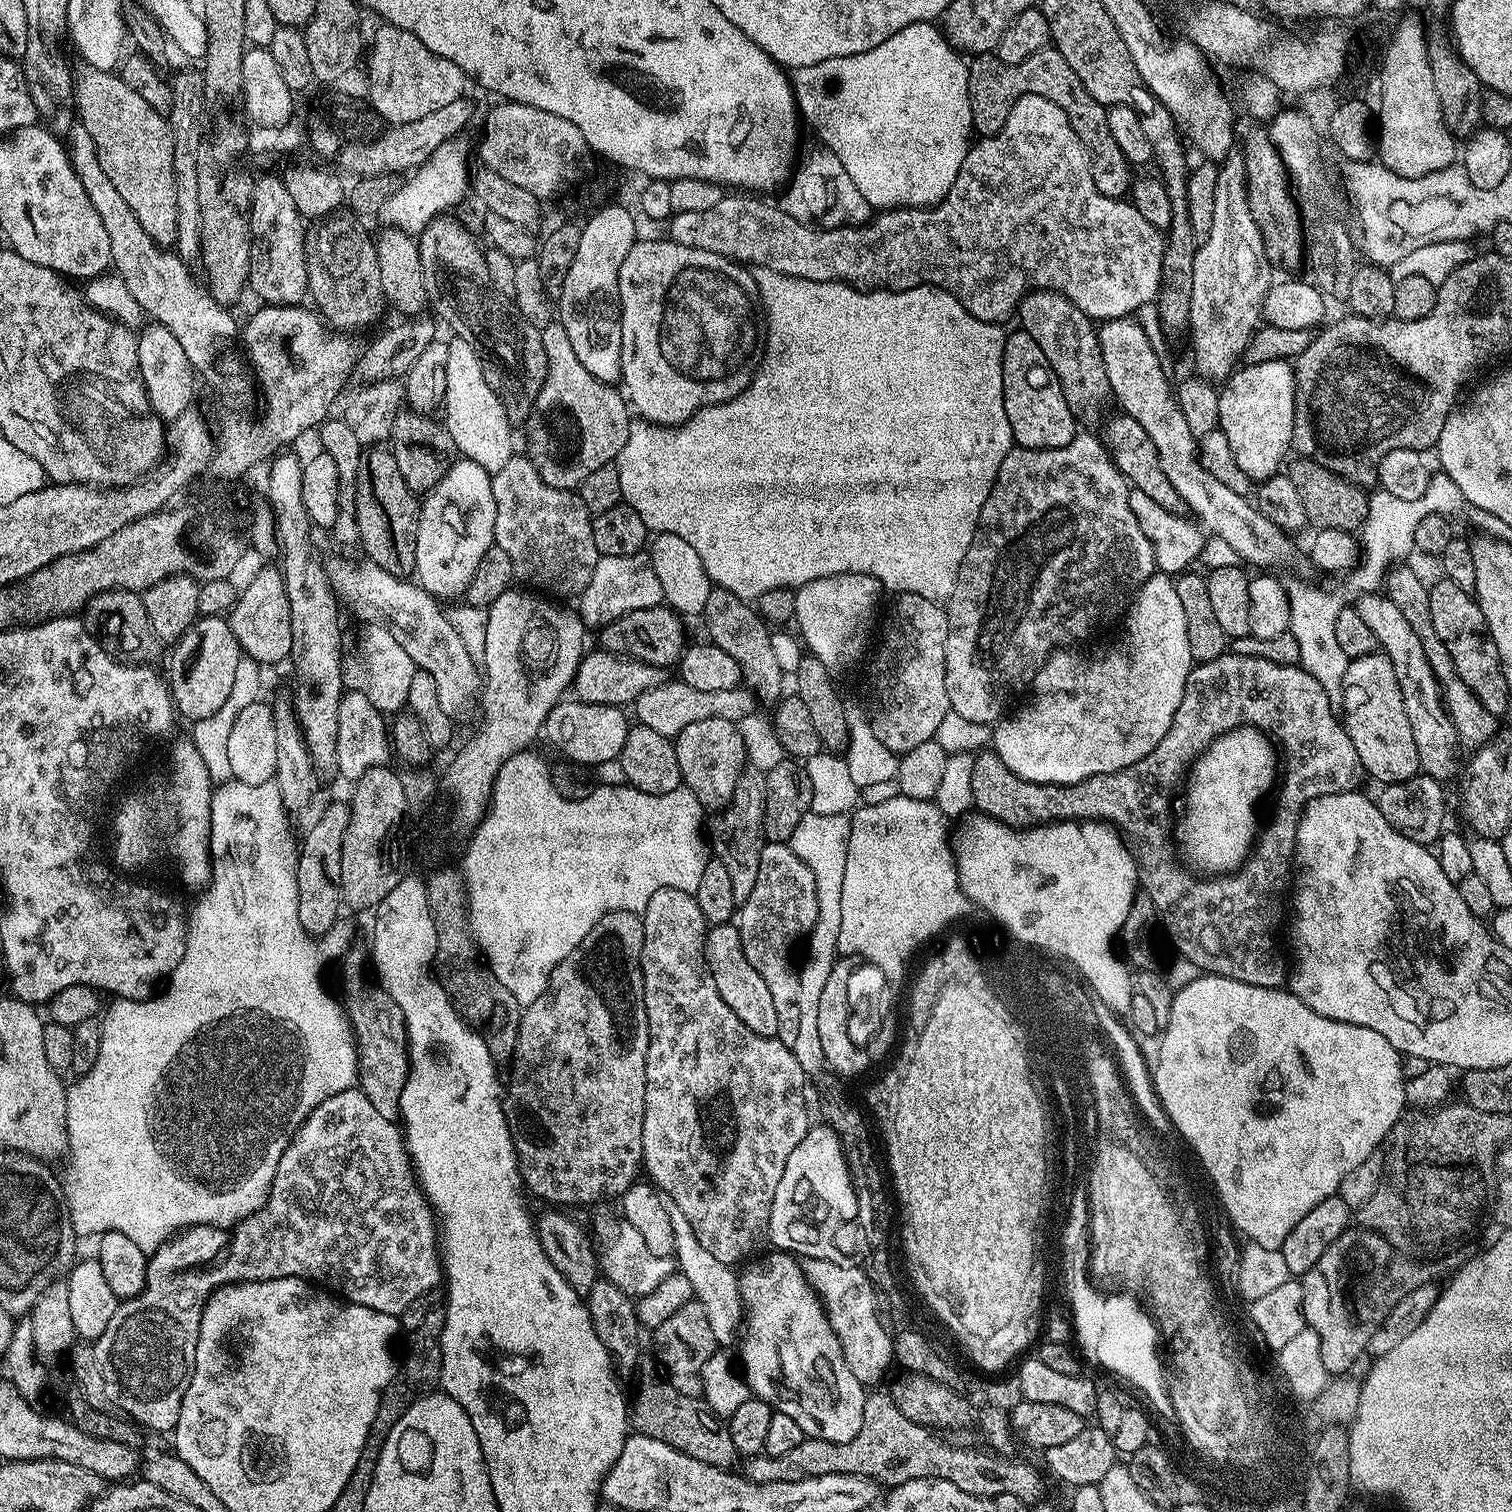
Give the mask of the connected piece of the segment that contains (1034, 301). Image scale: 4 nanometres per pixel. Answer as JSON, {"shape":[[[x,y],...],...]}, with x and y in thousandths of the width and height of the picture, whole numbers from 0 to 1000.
{"shape":[[[685,192],[677,196],[673,202],[674,216],[687,229],[689,229],[689,234],[692,234],[692,239],[700,247],[700,253],[702,255],[702,261],[705,261],[705,266],[710,275],[722,278],[728,272],[728,267],[730,267],[736,261],[735,255],[731,249],[731,242],[728,233],[726,217],[720,212],[713,202],[710,202],[700,193]]]}

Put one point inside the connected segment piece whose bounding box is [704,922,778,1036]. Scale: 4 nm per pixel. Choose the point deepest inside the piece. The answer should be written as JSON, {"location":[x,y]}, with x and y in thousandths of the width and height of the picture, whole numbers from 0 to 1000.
{"location":[491,653]}

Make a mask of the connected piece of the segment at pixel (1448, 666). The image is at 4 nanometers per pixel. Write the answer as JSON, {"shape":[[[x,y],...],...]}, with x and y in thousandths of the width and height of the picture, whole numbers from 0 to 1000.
{"shape":[[[921,374],[917,376],[917,393],[922,398],[922,401],[925,401],[925,403],[927,403],[930,406],[931,411],[935,414],[938,422],[942,425],[944,437],[948,443],[950,450],[952,452],[952,460],[955,461],[955,467],[958,470],[958,474],[963,480],[965,491],[968,494],[969,492],[972,496],[976,496],[983,492],[987,487],[990,486],[991,475],[985,470],[983,470],[983,467],[980,467],[980,464],[978,464],[975,456],[972,456],[972,454],[964,446],[964,443],[959,435],[959,430],[956,430],[954,422],[951,422],[951,419],[948,417],[948,411],[946,409],[945,387],[939,384],[939,381],[935,376],[929,375],[931,374]]]}

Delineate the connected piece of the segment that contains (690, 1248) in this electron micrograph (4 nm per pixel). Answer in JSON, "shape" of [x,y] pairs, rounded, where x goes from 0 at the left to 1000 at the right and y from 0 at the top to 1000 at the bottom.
{"shape":[[[437,789],[437,794],[438,800],[440,800],[443,811],[445,812],[446,837],[456,846],[458,858],[467,866],[470,880],[472,882],[474,890],[481,890],[485,888],[485,882],[487,881],[487,883],[491,874],[489,845],[483,837],[475,834],[475,832],[470,829],[470,827],[465,826],[464,821],[462,821],[459,813],[456,812],[456,808],[454,808],[451,800],[448,800],[448,796],[442,790]]]}

